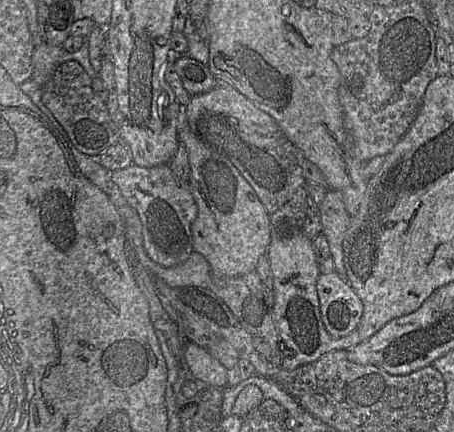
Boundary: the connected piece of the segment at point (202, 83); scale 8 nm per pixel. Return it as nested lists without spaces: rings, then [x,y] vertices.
[[[187,54],[173,56],[173,63],[183,87],[191,96],[206,93],[214,88],[215,75],[208,66]]]

